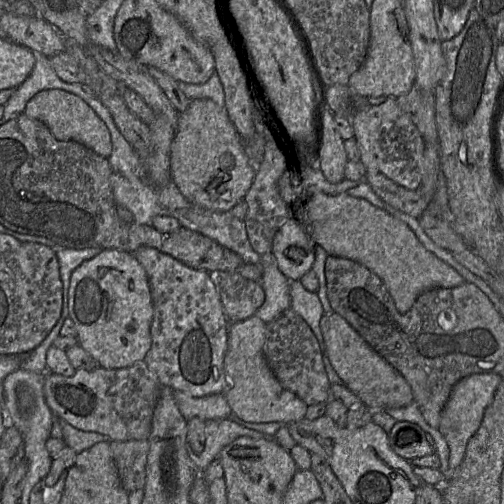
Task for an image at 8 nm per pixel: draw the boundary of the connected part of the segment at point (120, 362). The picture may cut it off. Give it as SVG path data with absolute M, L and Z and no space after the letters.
M113 248L102 249L96 256L80 264L72 272L71 275L70 286L68 291L68 309L69 317L74 322L77 331L76 338L78 340L79 346L83 348L93 359L97 361L99 367L106 369L118 369L129 367L138 361L143 361L151 347L150 328L153 320L153 304L151 292L147 274L143 266L135 257L134 253Z

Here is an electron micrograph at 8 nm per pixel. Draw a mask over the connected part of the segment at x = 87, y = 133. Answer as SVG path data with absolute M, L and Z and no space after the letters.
M48 89L38 92L27 103L24 114L43 122L58 140L74 140L108 158L112 144L105 123L95 111L79 96L61 89Z

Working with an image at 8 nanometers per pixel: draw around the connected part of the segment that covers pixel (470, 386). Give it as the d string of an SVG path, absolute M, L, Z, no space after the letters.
M475 373L459 380L452 388L449 398L442 409L439 431L444 436L450 451L448 469L443 472L443 481L432 485L440 492L447 487L447 482L461 465L470 438L478 430L485 409L491 403L494 393L501 382L502 376L498 373Z

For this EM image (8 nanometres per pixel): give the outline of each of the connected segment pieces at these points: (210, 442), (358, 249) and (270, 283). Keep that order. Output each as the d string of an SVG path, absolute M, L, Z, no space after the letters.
M230 419L206 421L205 435L204 450L200 454L194 455L199 472L211 464L226 445L238 437L247 436L254 439L274 440L273 435L246 428Z
M345 192L338 195L310 196L287 205L289 219L297 220L312 241L326 250L328 256L334 255L353 260L375 273L383 281L400 313L409 311L417 297L428 289L452 288L465 282L454 268L428 251L406 223L365 199L353 197Z
M271 252L261 255L259 264L262 277L258 282L264 291L265 300L254 316L267 324L290 309L288 278L278 269Z

